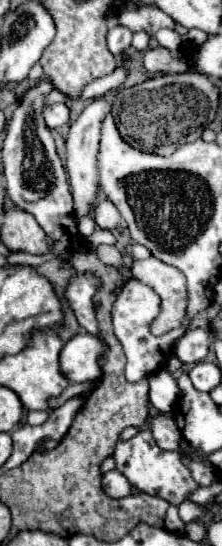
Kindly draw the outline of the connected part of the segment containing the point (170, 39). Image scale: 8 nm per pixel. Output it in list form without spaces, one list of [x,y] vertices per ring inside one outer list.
[[[162,28],[162,30],[158,30],[154,36],[156,36],[158,44],[160,44],[160,46],[164,46],[164,48],[170,48],[170,50],[180,50],[180,46],[182,46],[182,38],[180,38],[180,34],[178,34],[176,30]]]

